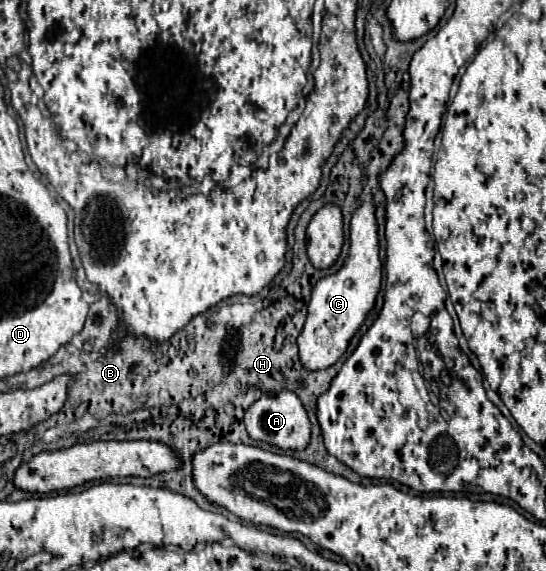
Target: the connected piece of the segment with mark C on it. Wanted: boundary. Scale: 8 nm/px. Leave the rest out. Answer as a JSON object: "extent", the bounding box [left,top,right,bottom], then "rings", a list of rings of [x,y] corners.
{"extent":[297,195,381,371],"rings":[[[363,195],[359,209],[353,213],[349,241],[353,243],[343,267],[335,275],[327,275],[315,283],[311,301],[307,305],[305,325],[297,337],[299,361],[307,371],[327,369],[345,353],[351,337],[365,321],[379,293],[381,259],[379,259],[379,237],[377,237],[377,223],[373,215],[371,195]]]}

